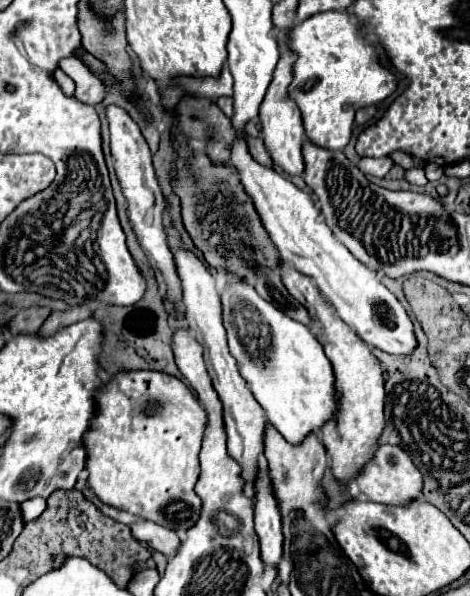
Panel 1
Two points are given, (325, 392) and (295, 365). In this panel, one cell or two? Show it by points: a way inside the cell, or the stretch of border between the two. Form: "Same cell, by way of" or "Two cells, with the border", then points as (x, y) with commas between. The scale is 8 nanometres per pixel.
Same cell, by way of (304, 387)

